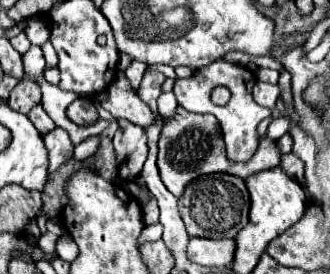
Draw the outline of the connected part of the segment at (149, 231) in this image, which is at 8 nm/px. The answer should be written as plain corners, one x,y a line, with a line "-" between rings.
160,223
145,226
141,236
139,236
139,244
137,246
143,246
145,242
153,242
153,240
161,240
161,234
163,234
163,226

